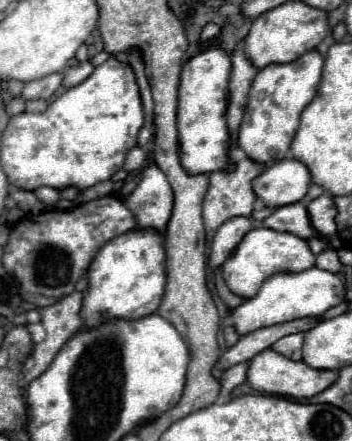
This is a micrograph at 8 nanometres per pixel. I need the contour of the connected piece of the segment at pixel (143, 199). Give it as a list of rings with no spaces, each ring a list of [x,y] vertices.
[[[147,165],[141,183],[125,199],[125,203],[135,215],[139,227],[153,227],[165,233],[173,209],[173,191],[165,173],[161,173],[157,165]]]

